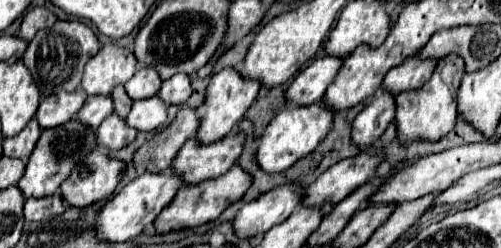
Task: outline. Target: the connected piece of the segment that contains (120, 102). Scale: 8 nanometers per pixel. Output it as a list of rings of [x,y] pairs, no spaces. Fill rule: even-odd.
[[[118,85],[118,87],[112,91],[112,99],[114,99],[114,111],[116,111],[122,119],[126,119],[128,113],[130,113],[130,109],[132,109],[132,103],[134,103],[134,101],[130,101],[130,97],[126,97],[124,85]]]

